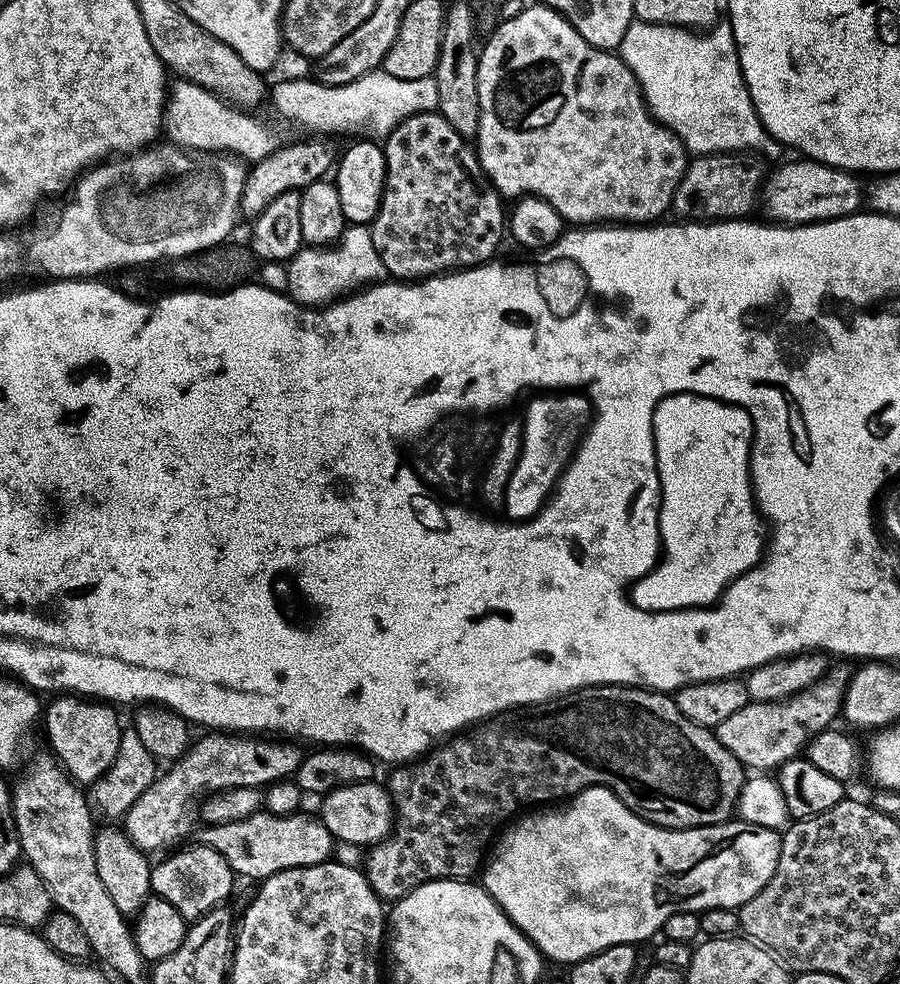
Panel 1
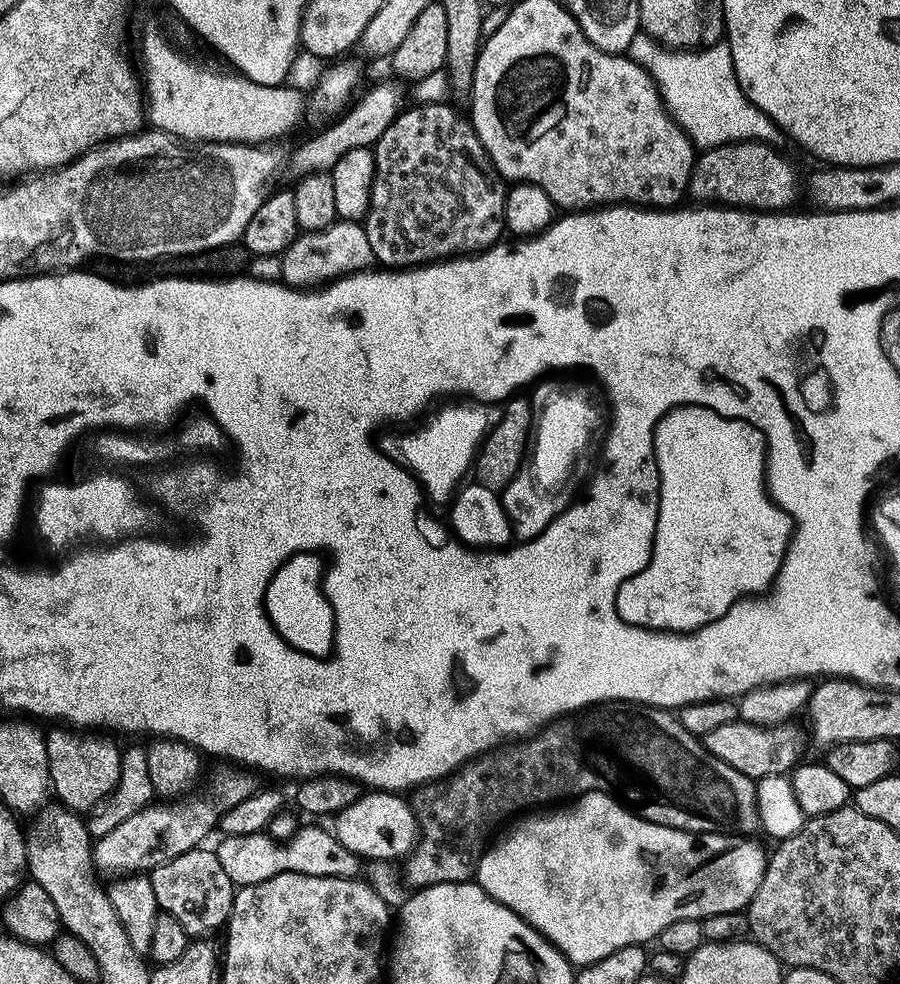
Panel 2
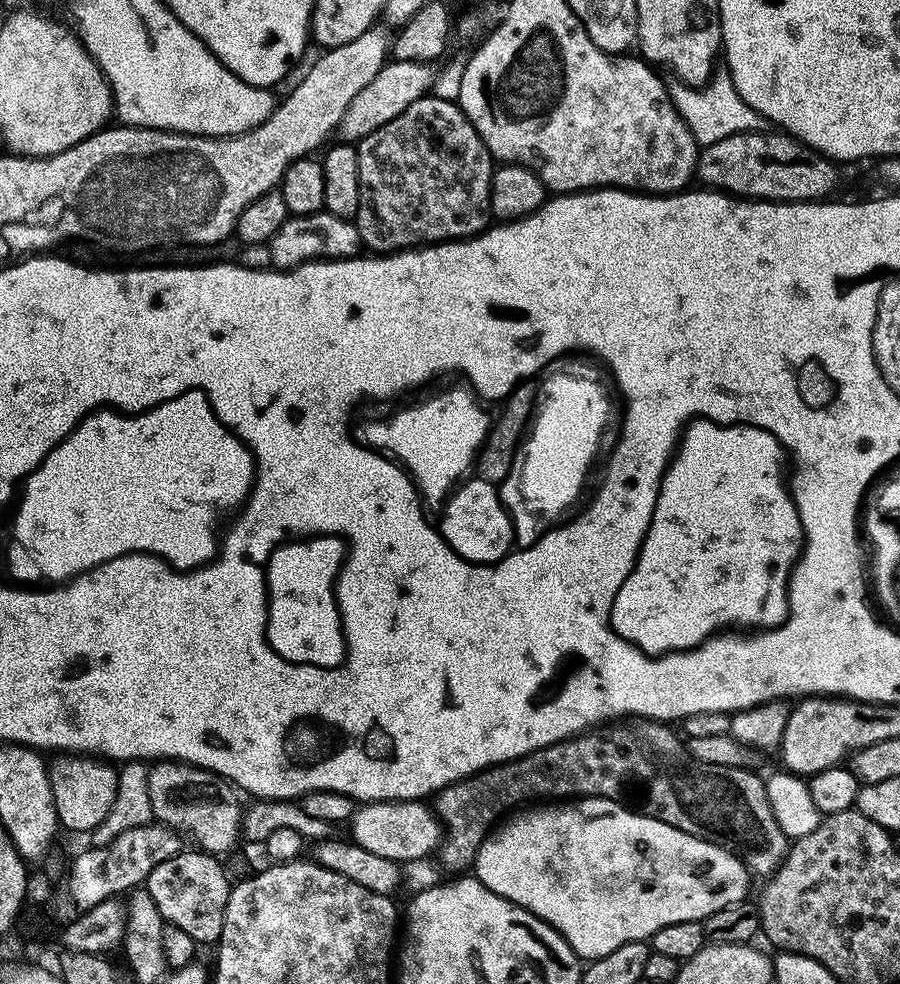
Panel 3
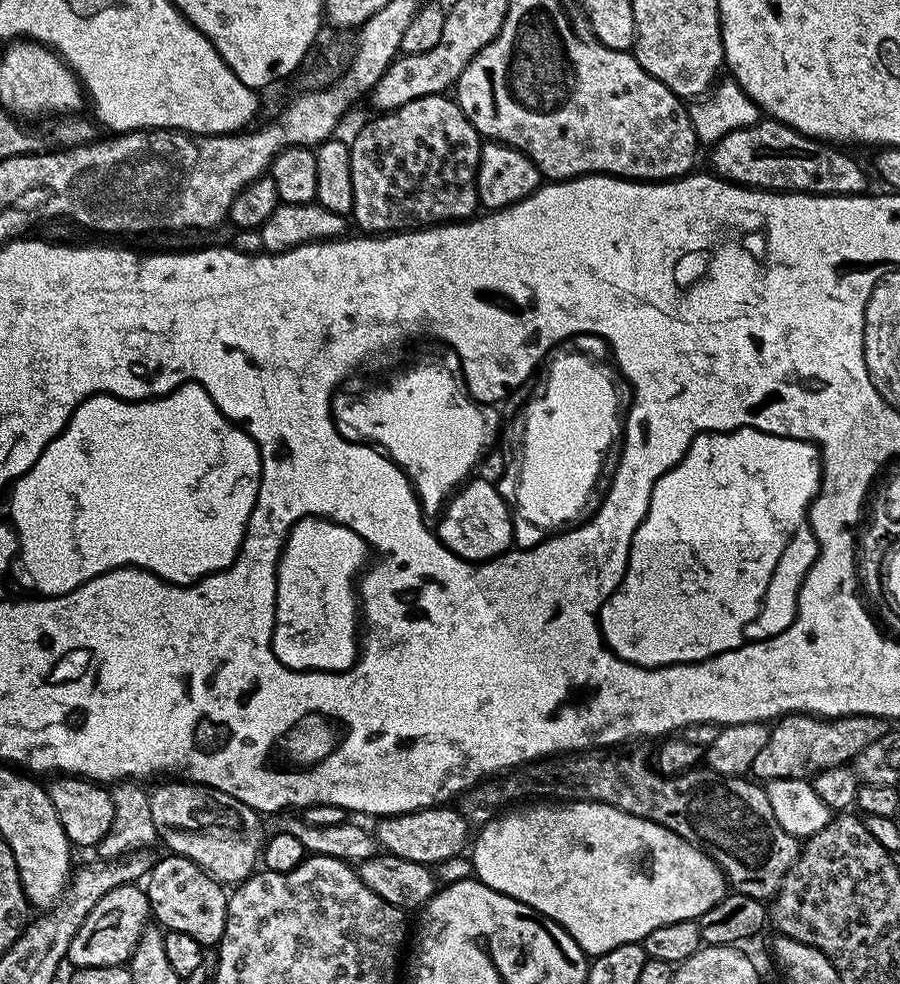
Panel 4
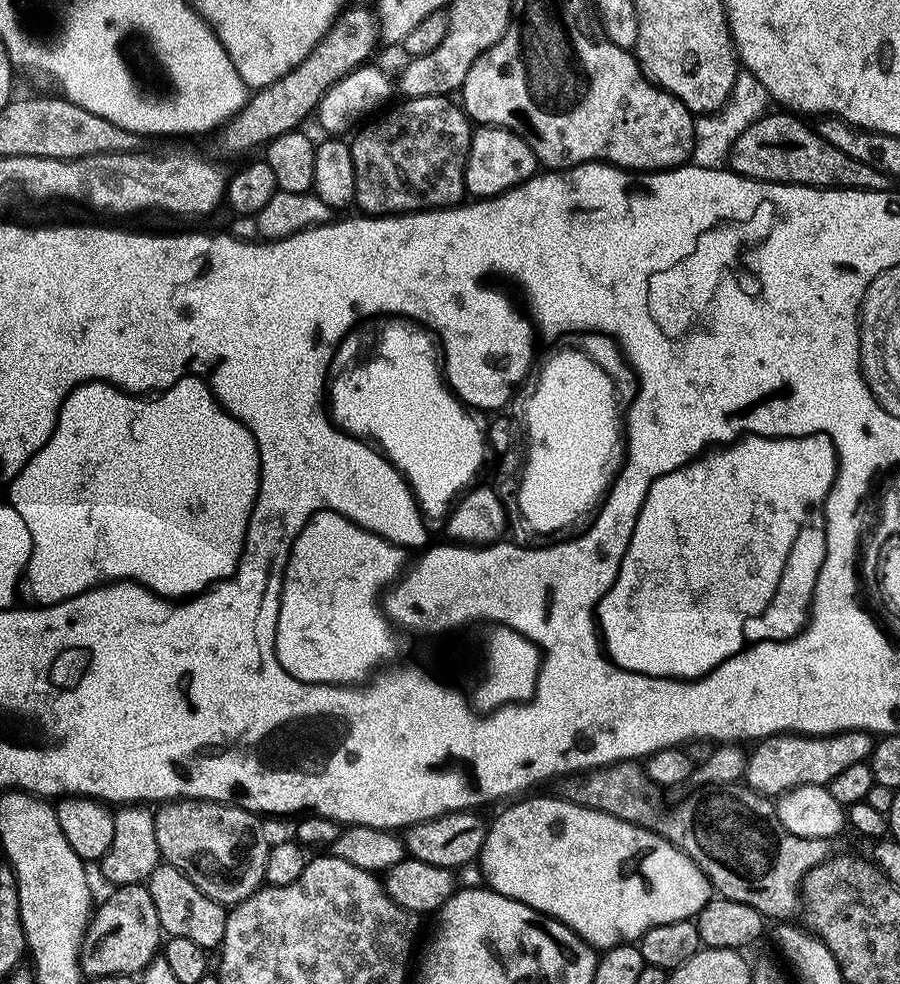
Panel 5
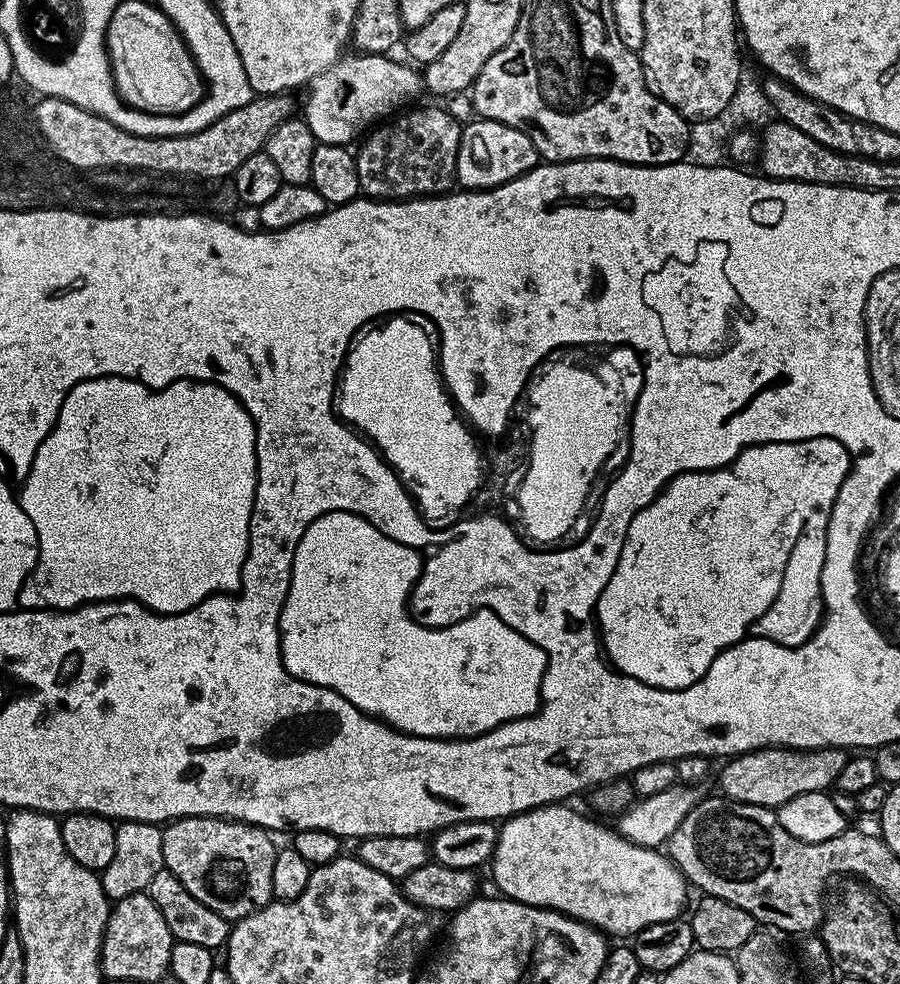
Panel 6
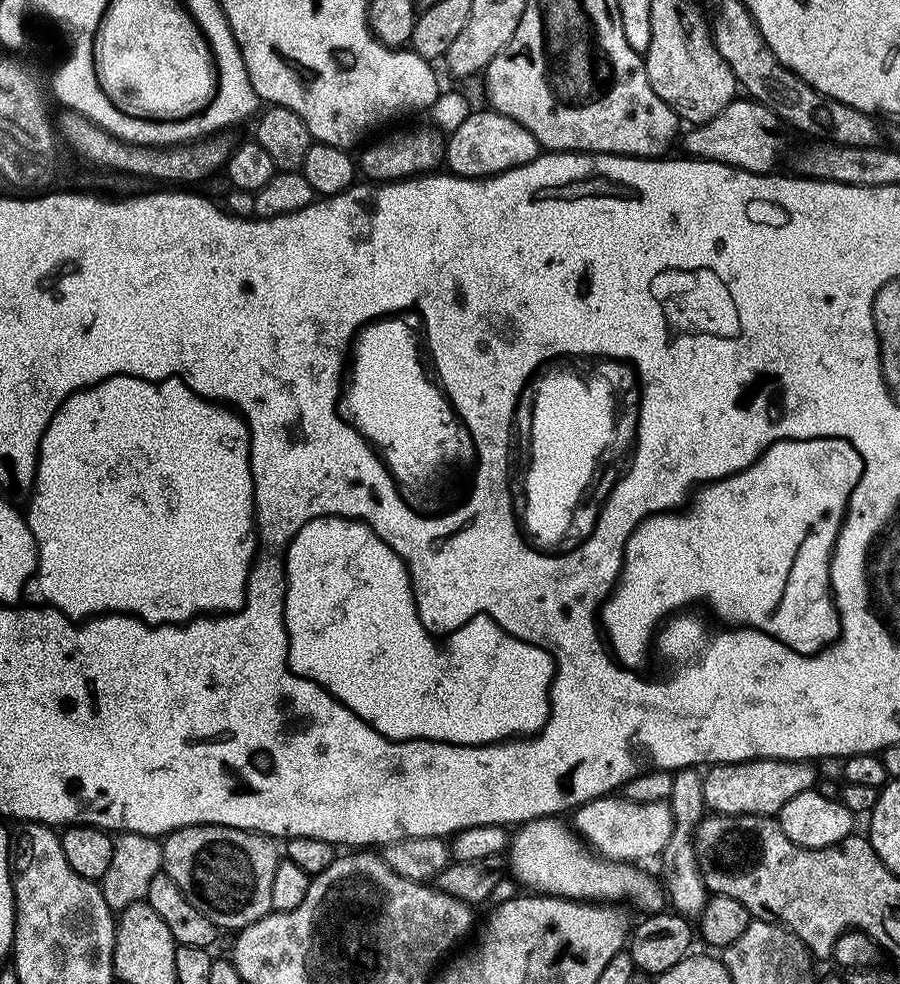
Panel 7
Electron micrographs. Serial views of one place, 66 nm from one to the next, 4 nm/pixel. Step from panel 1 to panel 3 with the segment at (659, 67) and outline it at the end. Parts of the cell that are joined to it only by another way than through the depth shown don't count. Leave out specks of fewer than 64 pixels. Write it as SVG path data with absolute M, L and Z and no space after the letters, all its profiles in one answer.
M717 71L702 89L683 84L676 86L671 89L670 95L701 147L713 145L736 133L759 131L763 125L763 117L738 94L727 71Z

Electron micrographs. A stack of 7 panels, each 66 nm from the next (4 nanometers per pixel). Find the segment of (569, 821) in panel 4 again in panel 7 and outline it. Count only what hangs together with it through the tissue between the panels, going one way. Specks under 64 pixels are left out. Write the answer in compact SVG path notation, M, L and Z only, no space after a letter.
M543 816L540 820L528 820L525 824L519 825L519 827L511 833L510 843L506 849L506 864L517 884L523 886L525 889L531 890L533 893L546 896L560 896L564 900L579 900L581 902L620 902L616 900L628 899L630 903L637 904L642 910L641 913L644 914L659 912L665 907L666 897L664 890L661 887L661 881L657 879L653 873L652 877L650 873L643 872L643 870L640 869L643 867L637 866L635 863L624 863L623 860L608 860L606 857L597 854L595 851L589 850L586 847L584 840L581 839L567 823L564 825L562 821L563 819L555 816Z

